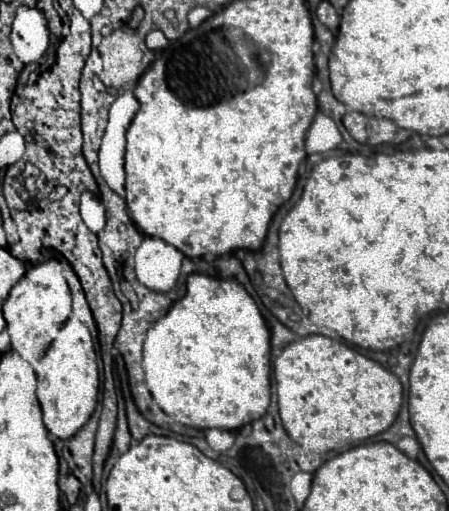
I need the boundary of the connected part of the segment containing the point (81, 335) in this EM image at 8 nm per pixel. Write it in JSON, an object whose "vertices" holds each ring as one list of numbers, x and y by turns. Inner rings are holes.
{"vertices":[[75,316,67,318,59,328,57,338,37,362,37,400,43,412,43,422,57,438,73,436,91,416,99,392,99,364,89,328]]}

